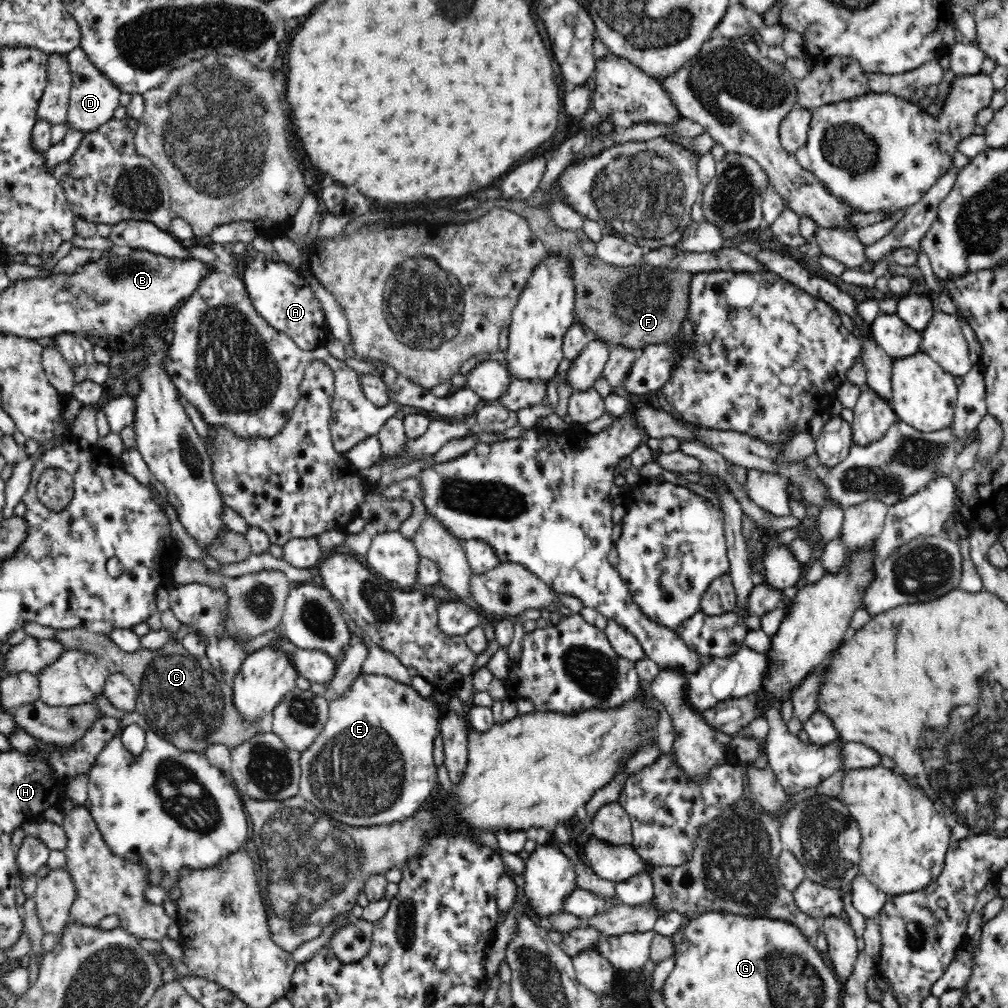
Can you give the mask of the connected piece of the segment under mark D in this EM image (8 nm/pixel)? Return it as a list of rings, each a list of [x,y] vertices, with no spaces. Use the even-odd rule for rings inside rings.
[[[80,47],[70,50],[67,54],[72,75],[72,88],[70,89],[69,107],[67,110],[66,132],[69,130],[80,131],[84,134],[95,131],[99,126],[106,124],[113,118],[113,112],[119,107],[120,89],[110,82],[106,75],[100,73],[84,55]]]

